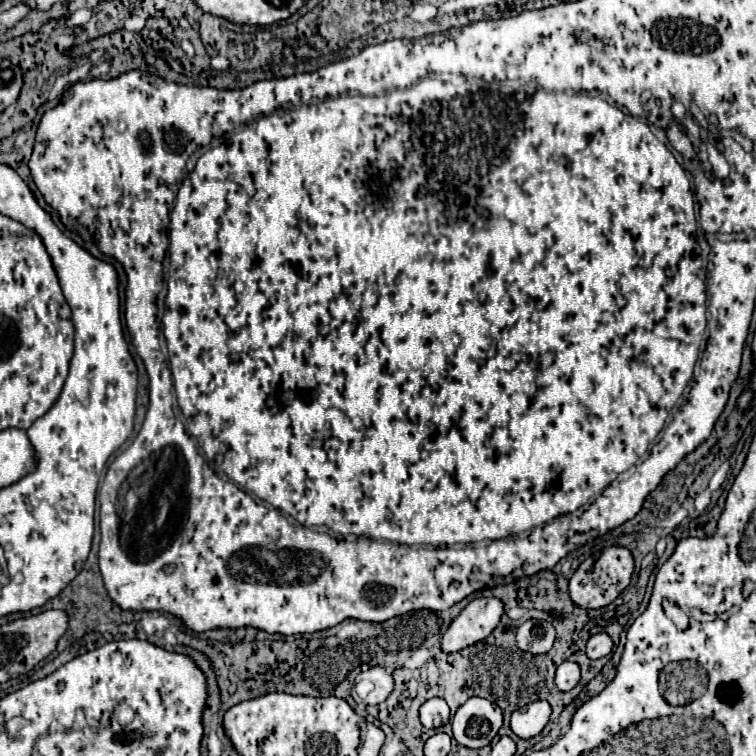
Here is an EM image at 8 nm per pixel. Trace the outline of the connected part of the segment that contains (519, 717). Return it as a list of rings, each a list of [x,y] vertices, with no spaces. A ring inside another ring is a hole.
[[[546,700],[532,702],[512,714],[512,732],[524,740],[538,736],[550,720],[550,704]]]

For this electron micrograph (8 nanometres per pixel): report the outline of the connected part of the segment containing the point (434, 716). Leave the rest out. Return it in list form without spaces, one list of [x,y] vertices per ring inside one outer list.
[[[432,698],[422,704],[420,708],[420,722],[424,728],[440,728],[448,724],[450,720],[450,708],[442,698]]]

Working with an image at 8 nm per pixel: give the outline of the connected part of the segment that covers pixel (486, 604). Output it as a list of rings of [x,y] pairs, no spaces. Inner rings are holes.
[[[498,598],[472,600],[448,626],[442,636],[442,652],[460,652],[476,642],[482,642],[498,626],[502,616],[502,602]]]

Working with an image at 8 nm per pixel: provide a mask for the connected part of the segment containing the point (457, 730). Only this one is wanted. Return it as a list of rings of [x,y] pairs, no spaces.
[[[476,696],[464,702],[452,720],[456,742],[474,750],[488,746],[500,728],[502,710],[498,708],[498,704]]]

